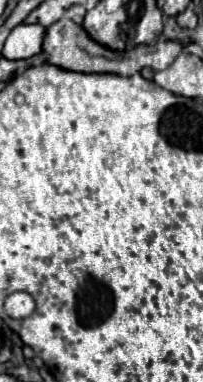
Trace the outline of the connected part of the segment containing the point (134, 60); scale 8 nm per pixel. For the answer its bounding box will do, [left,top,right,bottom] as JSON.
[43,17,185,75]

